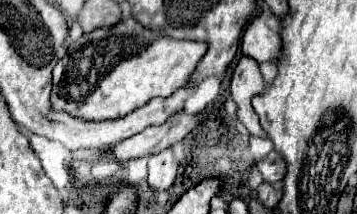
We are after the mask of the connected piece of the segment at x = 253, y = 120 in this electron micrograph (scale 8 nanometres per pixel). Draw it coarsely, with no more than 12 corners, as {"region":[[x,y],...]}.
{"region":[[241,56],[231,78],[237,118],[249,134],[265,136],[251,106],[265,82],[257,62]]}

